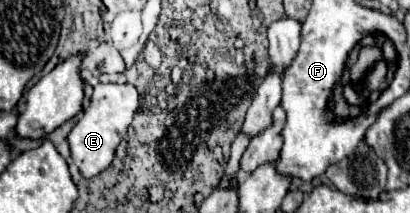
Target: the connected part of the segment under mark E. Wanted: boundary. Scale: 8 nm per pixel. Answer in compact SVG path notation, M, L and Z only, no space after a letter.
M108 83L108 85L96 85L90 107L82 113L74 129L68 133L68 145L72 159L76 167L80 169L82 177L90 179L100 175L104 169L110 167L114 151L122 137L126 135L126 129L130 127L134 113L138 111L138 91L130 83Z

